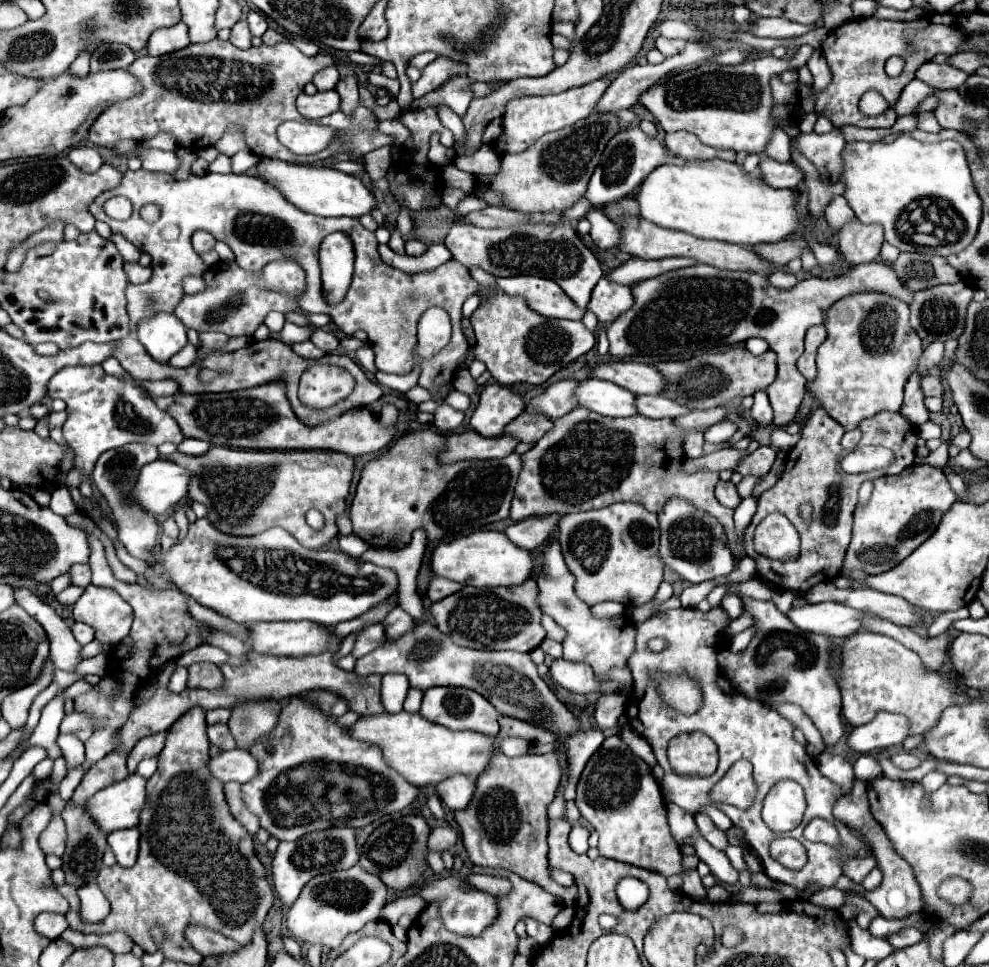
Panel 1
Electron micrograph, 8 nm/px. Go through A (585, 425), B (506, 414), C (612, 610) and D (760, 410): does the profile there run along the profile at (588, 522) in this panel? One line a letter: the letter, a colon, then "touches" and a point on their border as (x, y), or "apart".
A: touches (609, 505)
B: apart
C: touches (611, 601)
D: apart

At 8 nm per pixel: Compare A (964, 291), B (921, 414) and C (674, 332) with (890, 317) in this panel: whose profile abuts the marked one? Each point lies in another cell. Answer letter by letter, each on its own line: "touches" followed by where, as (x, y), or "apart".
A: touches (911, 326)
B: touches (903, 390)
C: touches (864, 290)

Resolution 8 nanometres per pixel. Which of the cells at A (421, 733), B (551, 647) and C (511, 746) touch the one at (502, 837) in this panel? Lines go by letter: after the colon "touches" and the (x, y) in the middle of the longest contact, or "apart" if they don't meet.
A: touches (487, 765)
B: apart
C: touches (510, 756)

